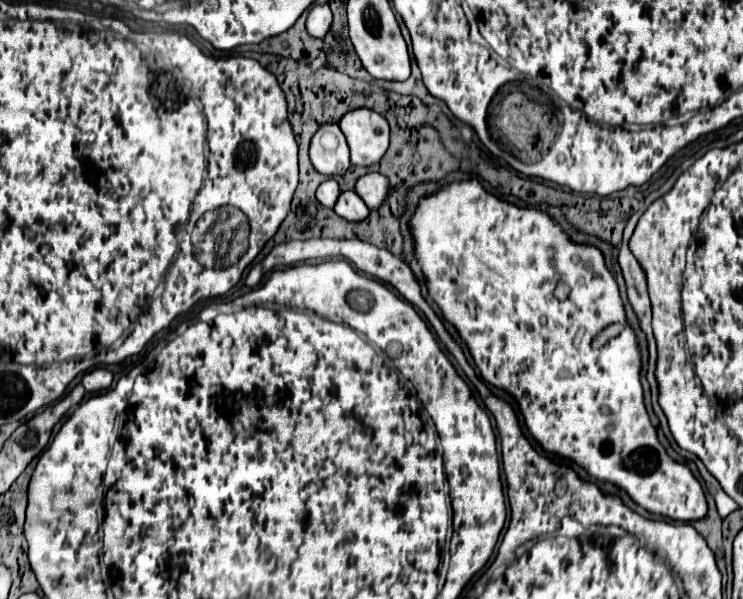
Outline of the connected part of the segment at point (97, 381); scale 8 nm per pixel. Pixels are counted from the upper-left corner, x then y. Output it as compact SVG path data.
M96 367L88 373L84 373L84 377L82 377L82 385L90 393L104 391L110 387L110 383L112 383L112 373L106 367Z

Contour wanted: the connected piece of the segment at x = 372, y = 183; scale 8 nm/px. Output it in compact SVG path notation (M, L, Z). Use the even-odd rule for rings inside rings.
M368 173L368 175L362 175L358 181L356 181L356 189L354 189L362 201L370 207L370 209L378 209L388 193L388 179L380 173Z

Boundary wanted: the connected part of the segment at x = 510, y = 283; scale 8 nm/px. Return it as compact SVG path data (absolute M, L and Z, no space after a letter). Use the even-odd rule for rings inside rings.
M464 179L464 181L452 181L442 185L438 191L434 191L432 195L426 195L418 201L418 207L410 219L410 233L412 233L412 241L414 241L414 255L416 261L424 273L424 283L428 289L430 299L440 307L444 321L448 321L458 335L462 337L462 341L468 345L470 355L482 375L482 379L498 389L508 391L522 417L524 417L524 425L528 429L528 433L538 441L538 445L562 459L568 459L572 463L576 463L578 467L582 467L590 477L602 481L602 483L610 483L622 491L626 491L630 495L630 499L644 507L650 513L656 515L664 515L670 519L678 519L678 521L694 521L694 519L702 519L706 515L706 499L704 499L704 491L698 483L698 479L692 475L692 471L688 469L688 465L674 461L672 457L668 457L666 449L662 447L662 443L658 441L658 433L654 429L654 425L650 423L646 405L644 405L644 389L640 383L640 371L642 371L642 359L640 359L640 343L638 337L634 333L634 329L628 323L626 311L624 311L624 303L620 297L620 289L616 283L616 277L612 275L612 271L606 267L606 259L602 255L602 251L594 245L588 243L576 243L568 237L568 233L564 231L564 227L550 217L546 211L534 209L534 207L516 207L514 203L502 201L496 195L488 193L478 179ZM560 281L566 281L570 287L570 295L566 301L560 301L554 297L554 289ZM618 323L622 329L616 337L610 337L604 347L592 347L594 339L610 325Z

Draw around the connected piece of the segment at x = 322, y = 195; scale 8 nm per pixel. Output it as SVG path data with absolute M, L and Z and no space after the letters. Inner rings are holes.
M326 179L320 183L318 191L316 191L316 197L322 205L326 207L332 207L336 203L336 197L340 195L340 189L338 189L338 183L334 179Z

